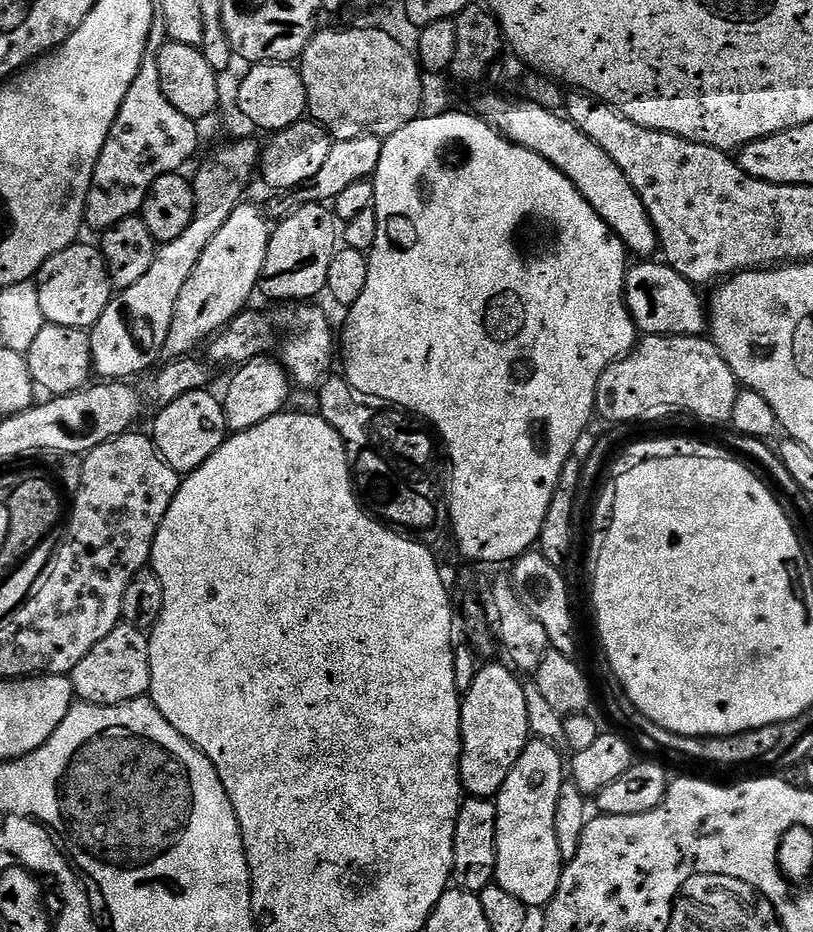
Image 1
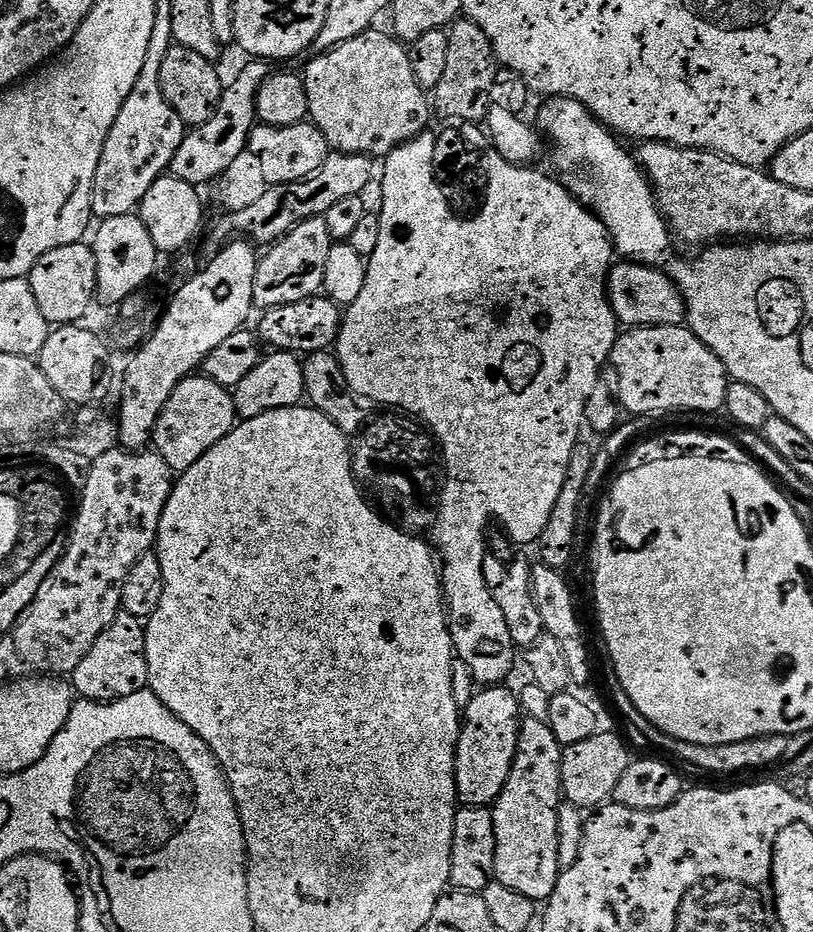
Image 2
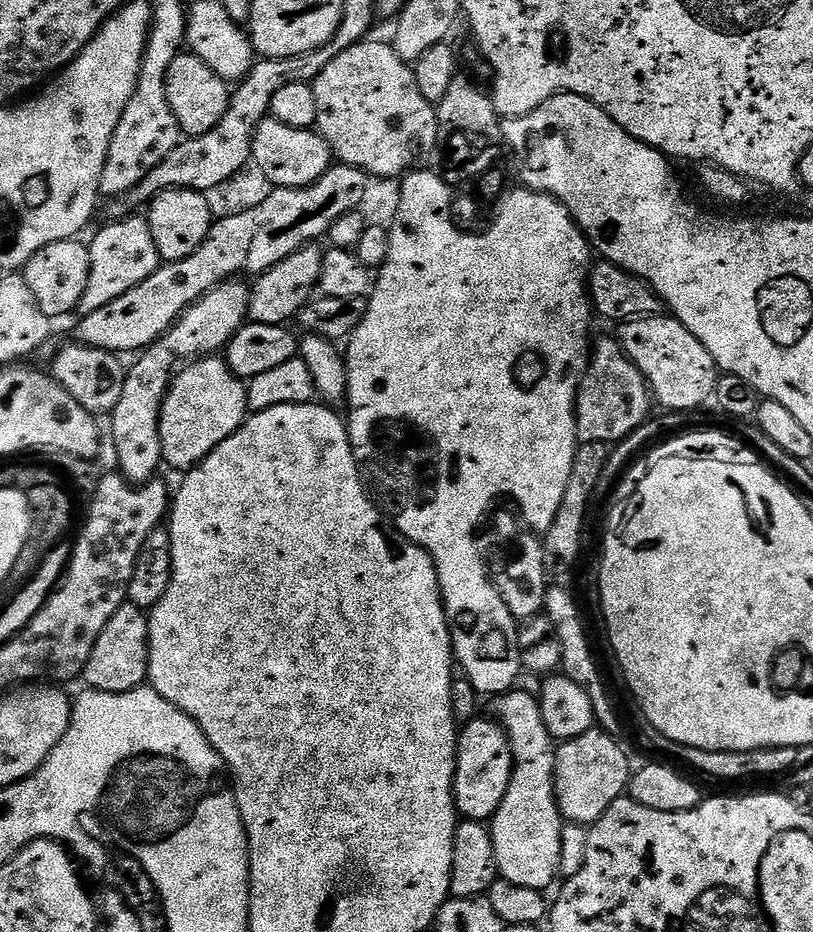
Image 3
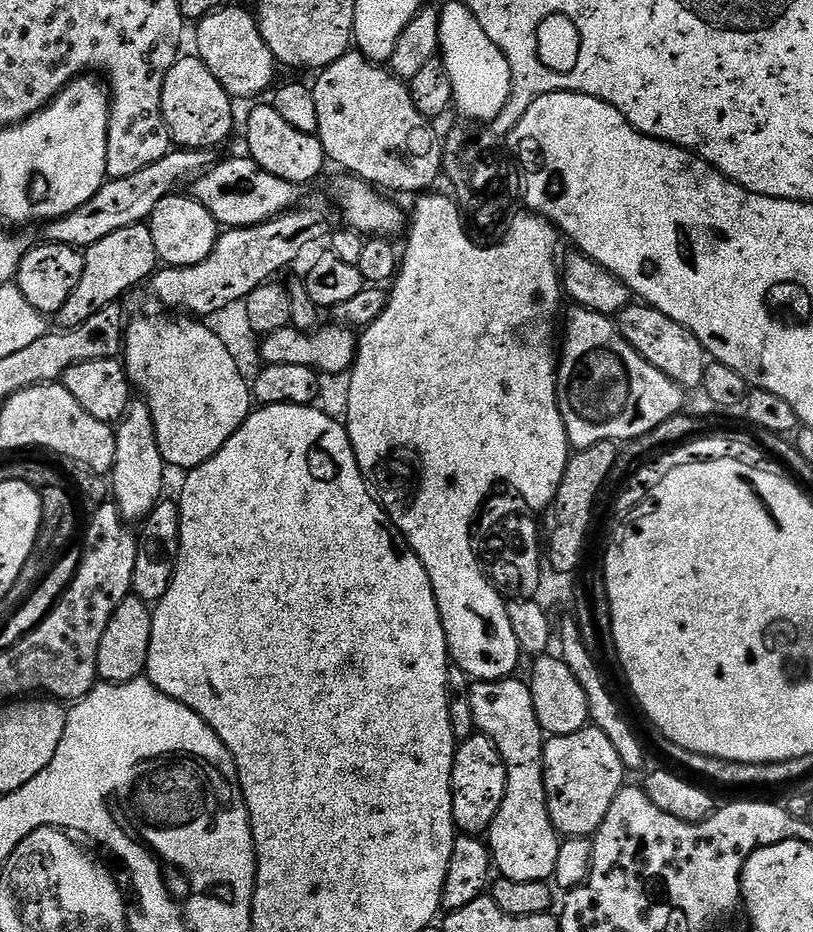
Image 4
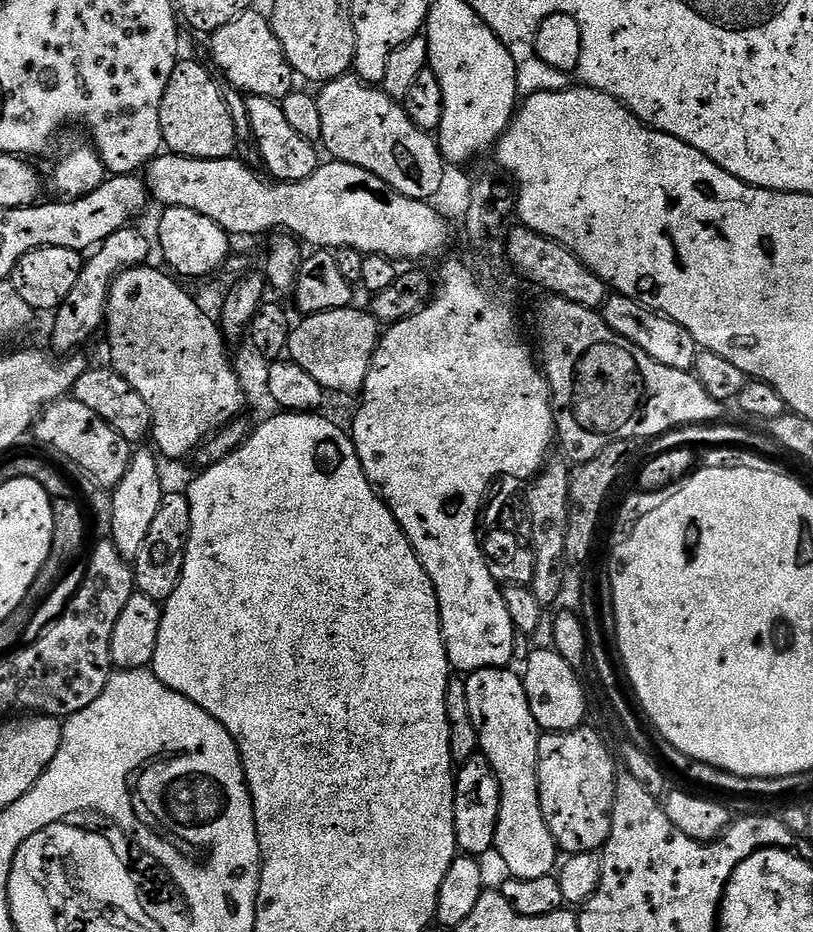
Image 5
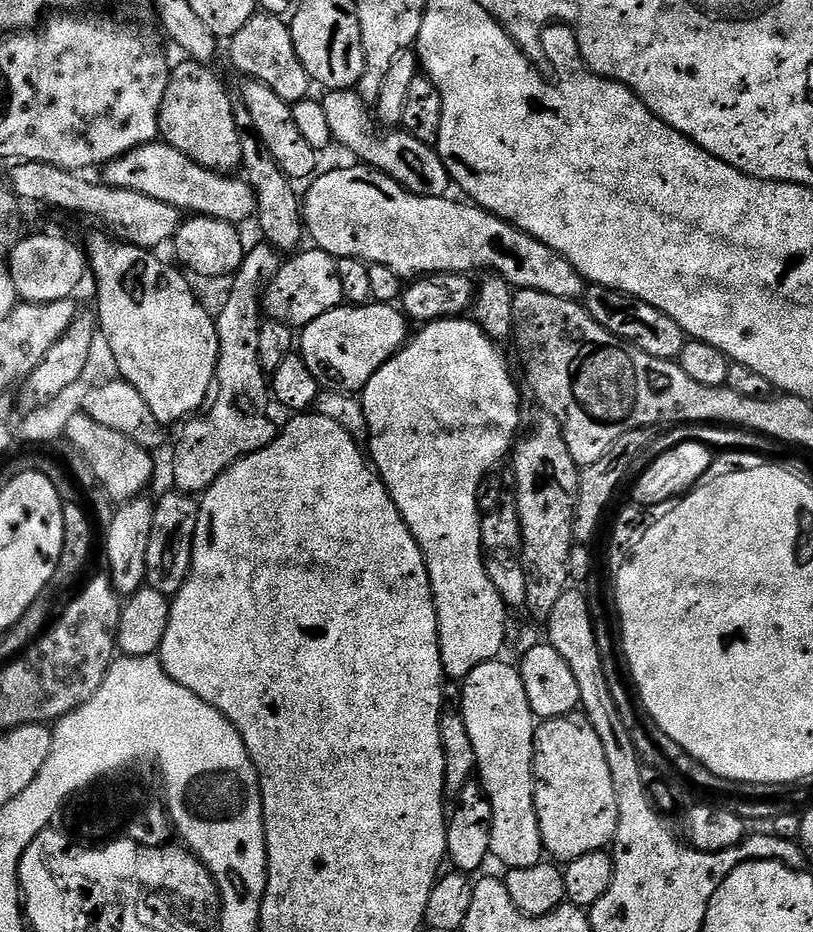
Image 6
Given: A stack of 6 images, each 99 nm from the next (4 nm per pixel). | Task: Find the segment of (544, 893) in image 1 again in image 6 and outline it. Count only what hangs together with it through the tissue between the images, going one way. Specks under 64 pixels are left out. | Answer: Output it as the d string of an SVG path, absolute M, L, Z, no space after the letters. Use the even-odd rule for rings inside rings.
M497 658L490 662L482 662L482 666L474 666L474 670L470 670L470 674L463 680L460 692L460 705L458 711L466 722L466 730L470 733L470 742L474 745L474 758L476 759L476 776L480 789L483 790L484 796L490 802L490 810L492 811L492 829L490 830L490 846L492 847L491 855L497 856L504 863L505 869L525 868L526 866L534 866L541 863L542 857L545 855L544 843L542 842L542 834L538 830L538 814L536 813L536 776L532 772L532 763L534 762L534 738L536 737L536 729L538 721L536 716L530 710L530 698L526 698L526 686L522 686L522 678L520 677L519 667L515 663L507 664L504 658Z

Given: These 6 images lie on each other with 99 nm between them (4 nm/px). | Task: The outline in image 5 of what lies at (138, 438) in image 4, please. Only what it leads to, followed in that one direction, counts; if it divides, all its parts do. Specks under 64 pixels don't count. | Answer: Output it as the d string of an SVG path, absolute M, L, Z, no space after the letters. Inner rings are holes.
M137 447L130 458L130 466L126 466L126 474L122 474L122 482L111 489L112 498L112 531L110 539L123 560L135 561L142 542L146 542L146 534L158 514L158 506L162 506L162 498L166 485L160 481L160 468L156 465L158 456L155 451Z

